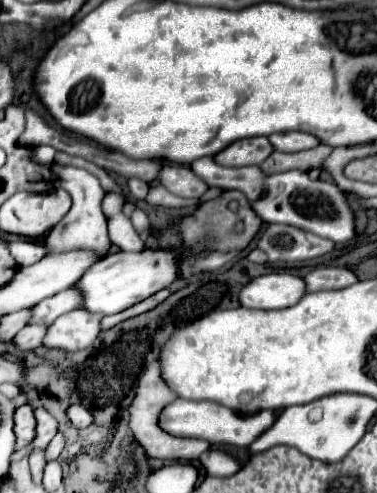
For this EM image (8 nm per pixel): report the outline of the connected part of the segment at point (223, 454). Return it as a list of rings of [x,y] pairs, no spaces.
[[[221,449],[205,451],[199,461],[209,475],[217,475],[217,477],[229,477],[241,469],[241,463],[229,451],[221,451]]]

